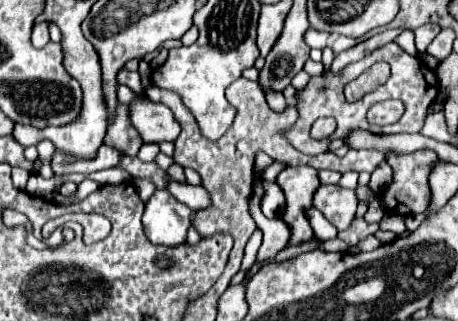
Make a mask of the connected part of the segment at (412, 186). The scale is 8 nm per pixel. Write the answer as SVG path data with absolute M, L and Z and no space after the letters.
M417 150L417 152L411 152L411 154L387 152L385 162L393 168L393 180L387 184L387 188L379 196L383 210L387 214L401 214L401 216L425 212L427 206L429 206L429 198L431 198L429 170L437 162L437 154L433 150Z

